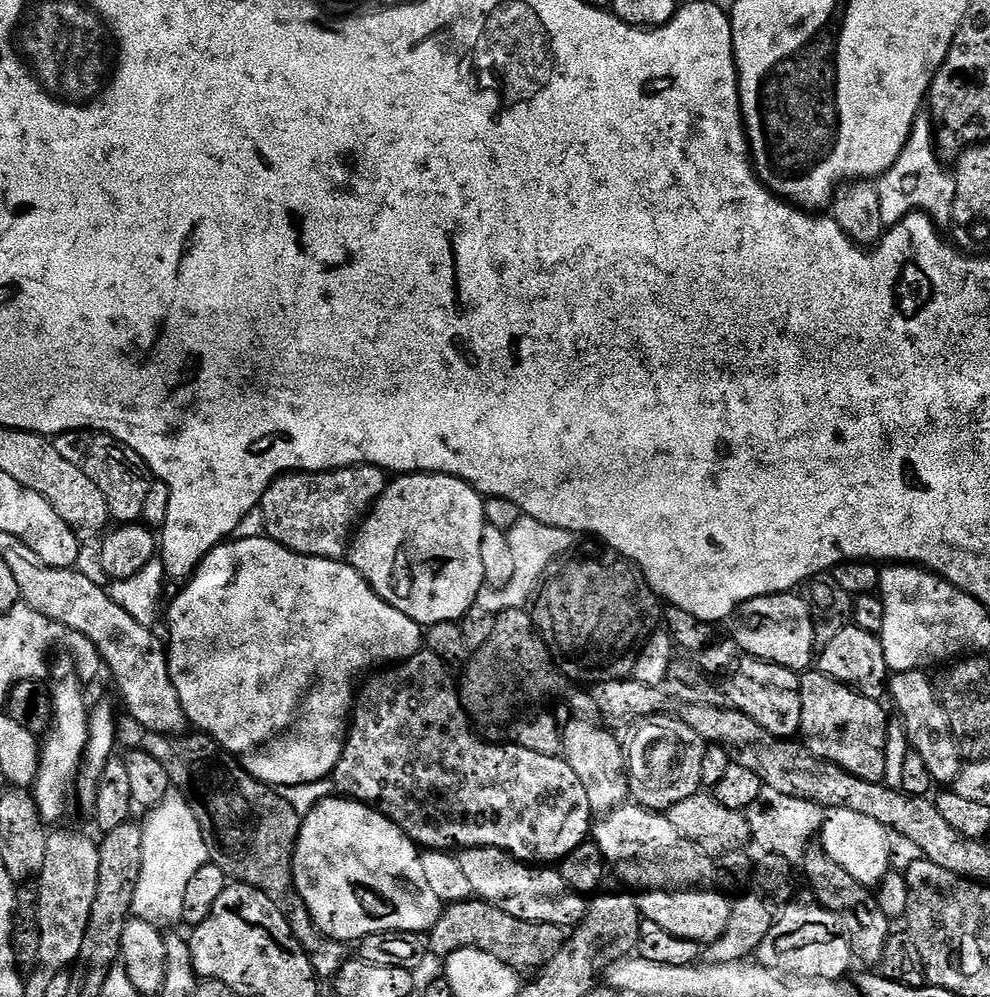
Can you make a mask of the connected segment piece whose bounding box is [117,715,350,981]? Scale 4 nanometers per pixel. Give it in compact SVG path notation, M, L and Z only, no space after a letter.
M125 715L117 725L117 735L124 738L131 728L134 731L125 742L123 739L123 747L125 744L125 749L146 751L166 768L171 787L184 793L198 818L208 847L208 860L216 863L229 876L229 881L262 890L262 894L278 906L282 918L286 918L294 938L310 958L312 971L321 981L331 981L350 959L350 948L347 943L332 940L320 932L292 882L292 863L302 816L284 797L287 795L253 778L235 756L207 734L164 736L161 732L137 727L135 718Z

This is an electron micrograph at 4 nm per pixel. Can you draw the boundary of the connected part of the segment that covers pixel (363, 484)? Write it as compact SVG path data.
M355 464L349 468L331 468L329 472L289 472L272 481L258 507L262 510L264 530L268 539L286 546L292 552L327 560L344 560L348 545L360 523L377 498L384 493L389 477L385 469L373 464Z

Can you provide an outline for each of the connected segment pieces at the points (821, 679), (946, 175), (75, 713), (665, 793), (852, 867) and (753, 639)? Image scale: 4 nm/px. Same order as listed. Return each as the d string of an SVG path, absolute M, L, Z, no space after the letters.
M808 670L800 676L802 690L802 726L799 735L805 748L809 748L815 756L826 762L834 762L842 766L850 774L858 778L866 778L866 782L881 782L886 774L886 742L889 714L884 713L884 704L878 700L866 698L855 688L839 684L819 670Z
M921 114L916 118L902 154L898 154L898 160L878 180L878 198L882 201L882 222L885 226L902 222L902 218L906 218L911 212L925 212L937 228L947 229L946 226L952 224L954 214L956 177L944 167L945 161L936 151L931 119Z
M64 658L50 668L50 693L52 698L51 727L42 736L40 758L36 774L30 785L32 797L45 825L56 826L68 812L68 803L73 803L74 789L82 775L84 751L88 745L88 714L90 704L84 701L85 685L76 674L71 659Z
M676 714L646 717L635 725L632 741L626 744L631 799L652 812L667 813L669 808L678 806L682 798L697 795L702 788L702 754L705 742Z
M834 808L825 815L818 844L838 866L842 866L842 870L846 870L846 874L850 874L850 878L854 878L854 882L876 890L893 867L892 844L888 839L888 829L874 822L874 818L866 818L866 814L858 814L854 810Z
M791 591L754 598L736 609L731 624L731 635L745 657L790 668L797 674L813 667L818 652L816 622L803 595Z

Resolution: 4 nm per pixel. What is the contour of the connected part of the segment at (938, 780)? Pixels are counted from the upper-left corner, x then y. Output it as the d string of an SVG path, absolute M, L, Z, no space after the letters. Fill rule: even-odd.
M925 671L897 672L889 679L888 694L898 710L899 719L908 736L911 749L922 756L933 781L940 786L950 786L961 772L964 759L952 733L945 708L941 706L933 681Z

